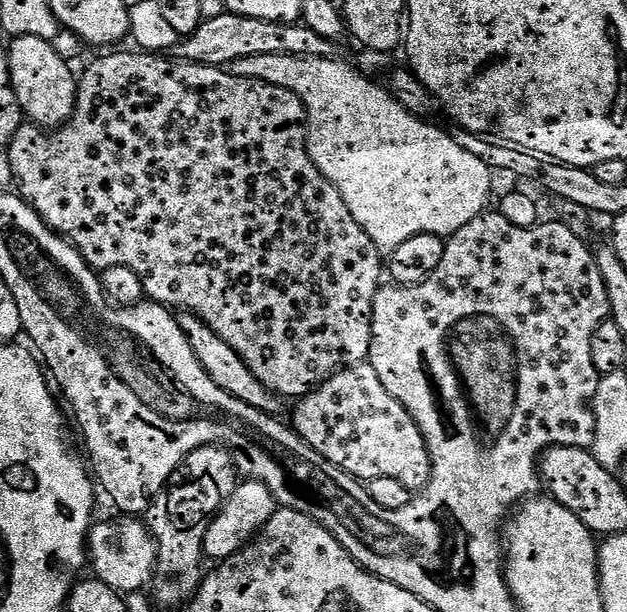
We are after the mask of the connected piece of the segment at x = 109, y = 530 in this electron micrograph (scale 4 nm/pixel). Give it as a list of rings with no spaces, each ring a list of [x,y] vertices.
[[[133,515],[115,517],[92,524],[88,533],[89,563],[94,576],[100,581],[123,595],[133,595],[152,582],[157,548],[149,528],[140,518]]]

